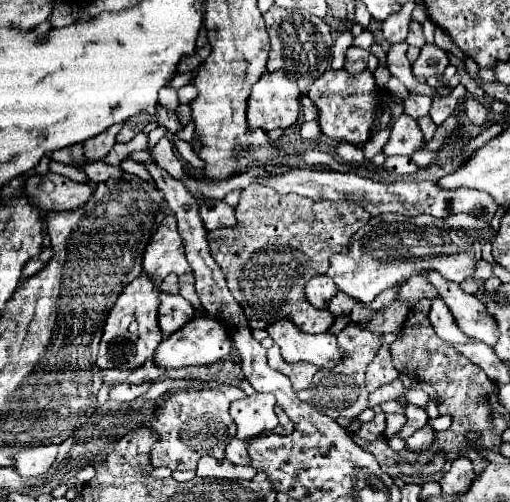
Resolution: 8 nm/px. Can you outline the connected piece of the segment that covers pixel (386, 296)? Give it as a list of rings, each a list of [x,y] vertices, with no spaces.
[[[397,283],[395,287],[389,287],[387,291],[379,293],[379,295],[375,297],[375,301],[373,301],[369,307],[375,307],[375,309],[379,309],[379,307],[387,307],[387,303],[391,303],[391,299],[395,299],[395,295],[399,295],[401,287],[403,287],[403,283]]]

